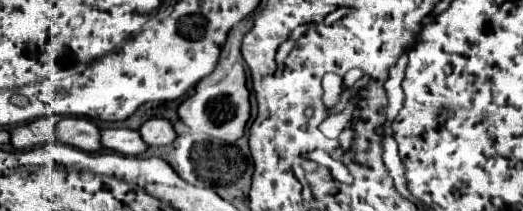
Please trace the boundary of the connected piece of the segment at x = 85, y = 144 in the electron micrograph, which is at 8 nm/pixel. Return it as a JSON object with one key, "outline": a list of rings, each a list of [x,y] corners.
{"outline":[[[64,117],[56,123],[54,135],[60,143],[78,147],[82,151],[94,153],[98,151],[100,145],[100,129],[84,117]]]}

